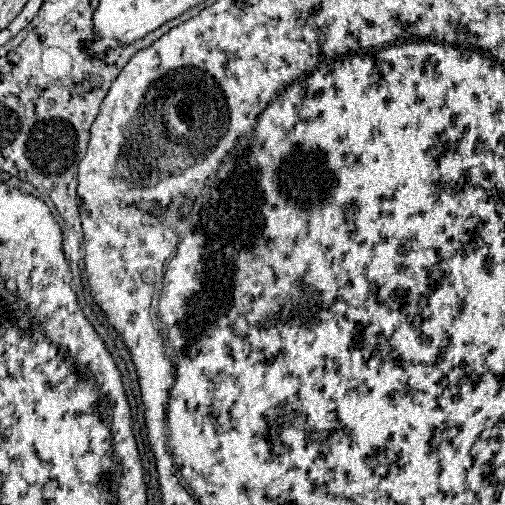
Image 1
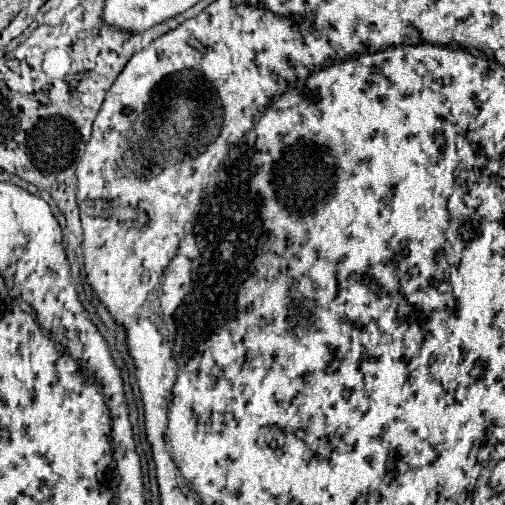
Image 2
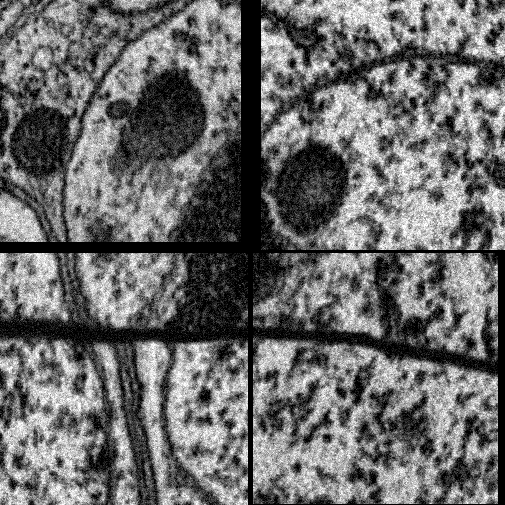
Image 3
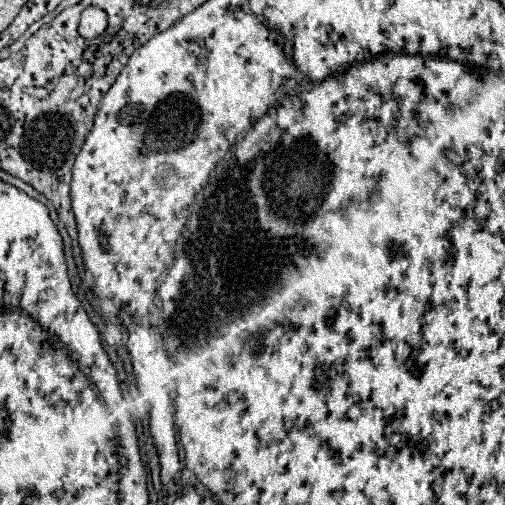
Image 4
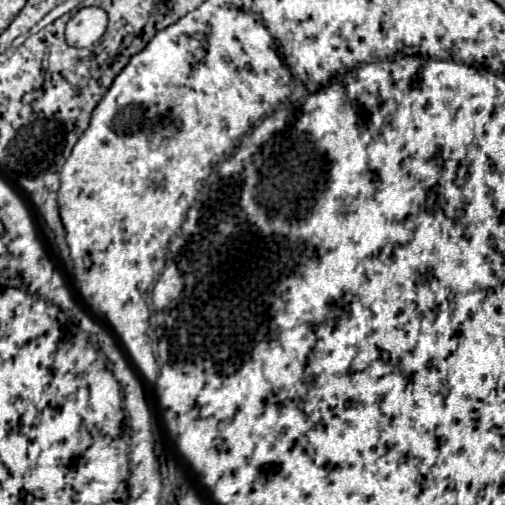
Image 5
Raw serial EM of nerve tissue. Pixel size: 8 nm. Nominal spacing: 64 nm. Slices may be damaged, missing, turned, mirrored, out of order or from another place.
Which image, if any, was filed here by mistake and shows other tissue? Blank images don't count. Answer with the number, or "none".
none

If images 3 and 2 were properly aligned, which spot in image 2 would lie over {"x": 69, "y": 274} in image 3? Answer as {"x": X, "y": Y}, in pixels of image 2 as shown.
{"x": 75, "y": 251}

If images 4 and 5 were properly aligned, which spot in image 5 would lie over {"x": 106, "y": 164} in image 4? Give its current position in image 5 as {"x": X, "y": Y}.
{"x": 96, "y": 171}

